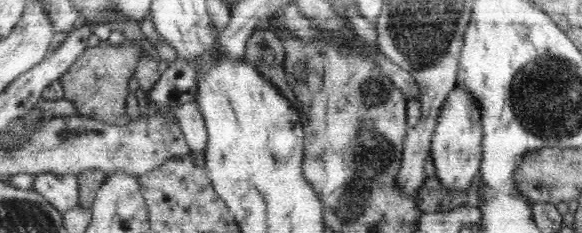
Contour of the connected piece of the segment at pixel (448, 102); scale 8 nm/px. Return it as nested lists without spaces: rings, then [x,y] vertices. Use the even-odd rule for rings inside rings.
[[[457,86],[447,95],[431,139],[431,158],[437,179],[447,190],[459,191],[472,187],[472,180],[480,171],[482,159],[483,124],[481,108],[473,94]]]

